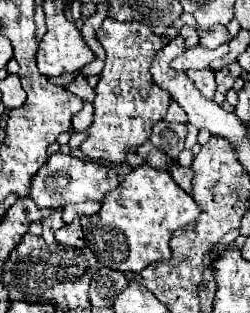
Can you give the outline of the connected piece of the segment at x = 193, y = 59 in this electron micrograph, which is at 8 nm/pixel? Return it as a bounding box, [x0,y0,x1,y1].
[172,44,229,70]

